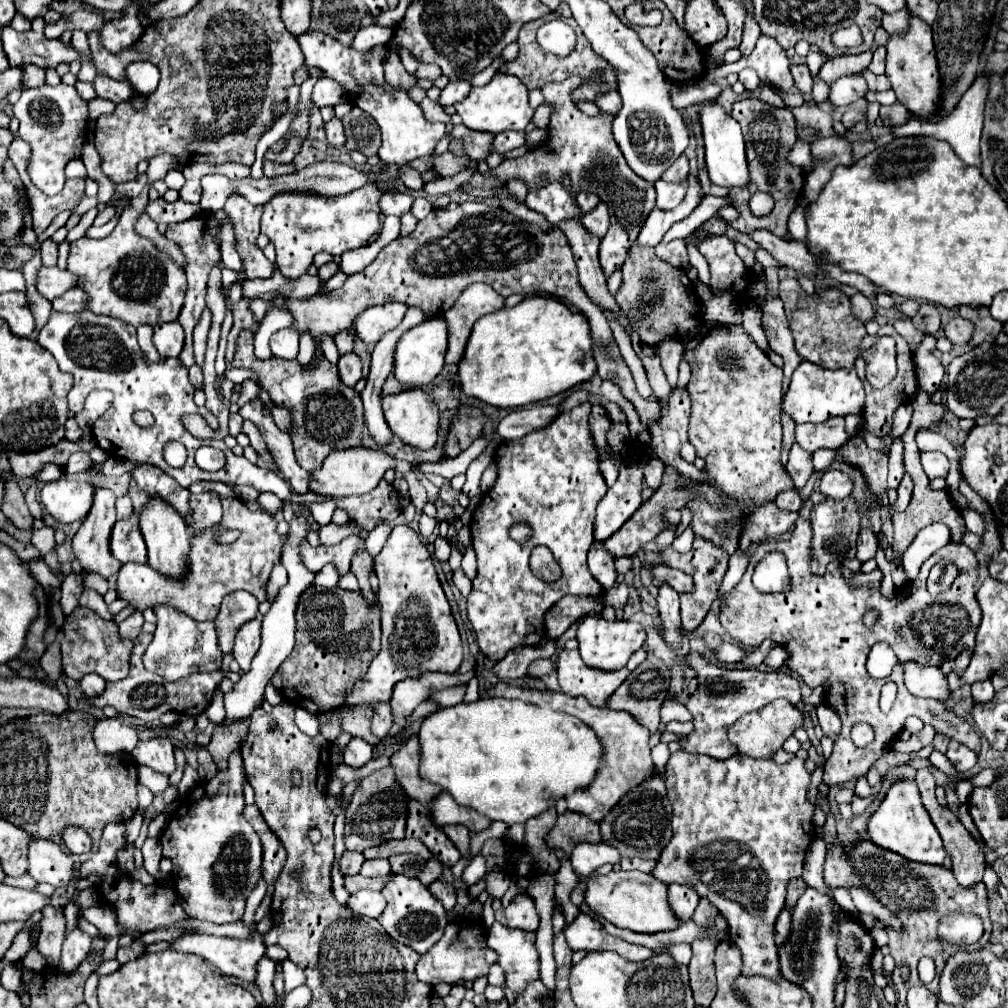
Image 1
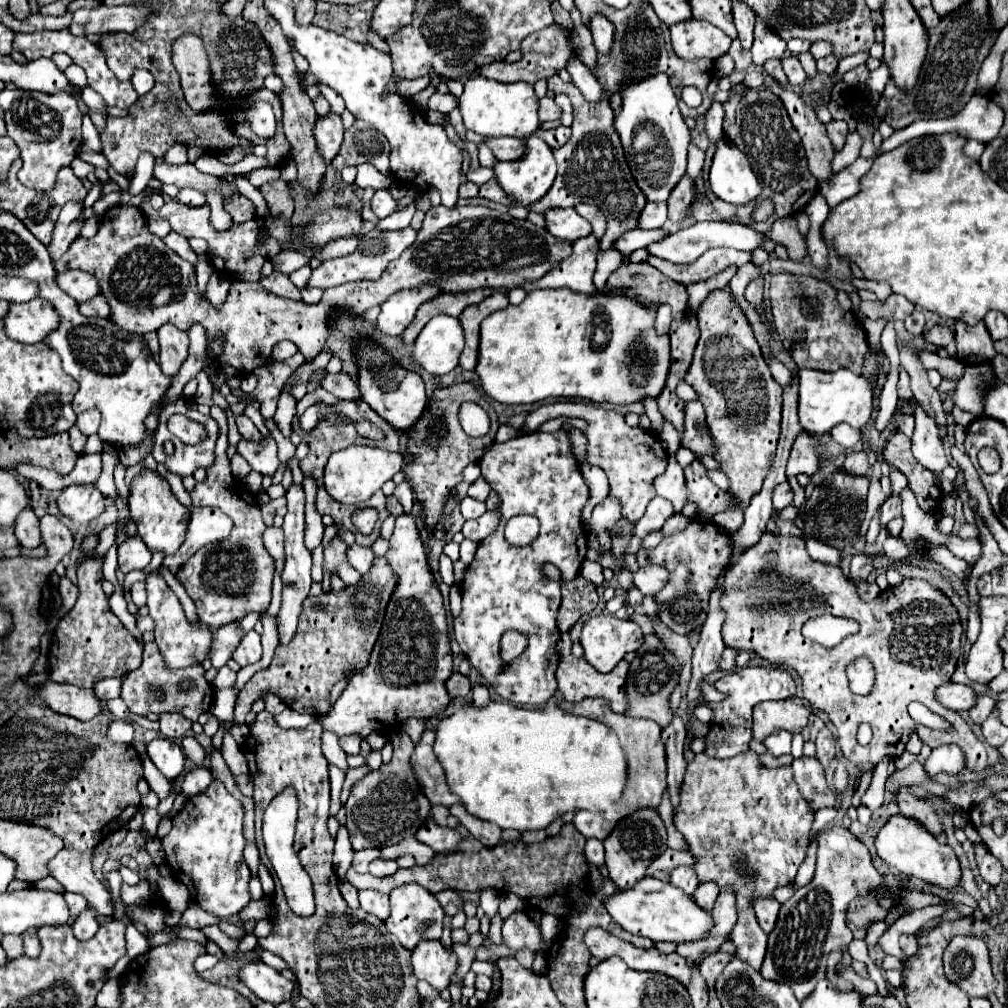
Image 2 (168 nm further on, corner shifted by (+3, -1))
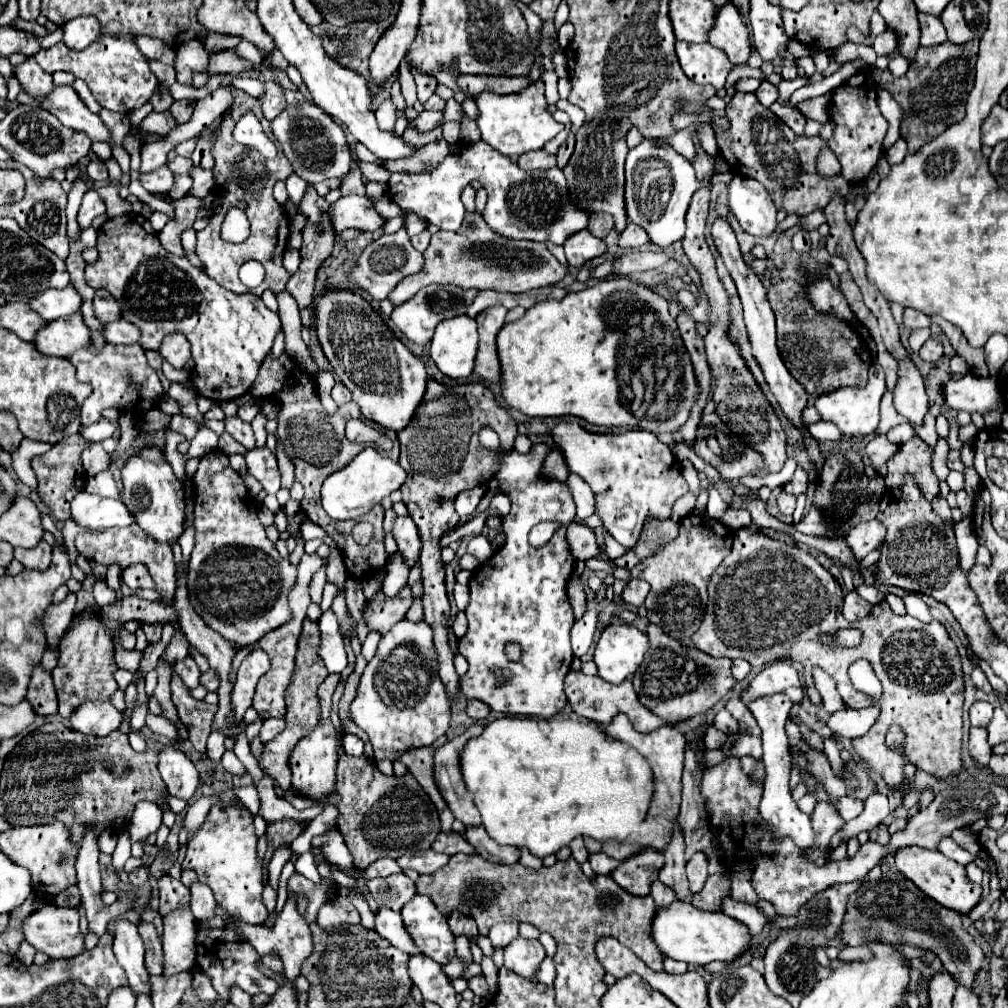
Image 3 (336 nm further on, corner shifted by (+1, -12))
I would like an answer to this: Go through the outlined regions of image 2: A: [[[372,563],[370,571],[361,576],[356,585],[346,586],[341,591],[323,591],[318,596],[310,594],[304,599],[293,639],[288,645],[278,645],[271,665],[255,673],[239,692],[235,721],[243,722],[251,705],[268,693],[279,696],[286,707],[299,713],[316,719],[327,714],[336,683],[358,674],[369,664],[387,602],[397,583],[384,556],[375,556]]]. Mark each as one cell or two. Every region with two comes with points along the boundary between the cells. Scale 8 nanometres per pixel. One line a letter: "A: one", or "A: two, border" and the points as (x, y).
A: one

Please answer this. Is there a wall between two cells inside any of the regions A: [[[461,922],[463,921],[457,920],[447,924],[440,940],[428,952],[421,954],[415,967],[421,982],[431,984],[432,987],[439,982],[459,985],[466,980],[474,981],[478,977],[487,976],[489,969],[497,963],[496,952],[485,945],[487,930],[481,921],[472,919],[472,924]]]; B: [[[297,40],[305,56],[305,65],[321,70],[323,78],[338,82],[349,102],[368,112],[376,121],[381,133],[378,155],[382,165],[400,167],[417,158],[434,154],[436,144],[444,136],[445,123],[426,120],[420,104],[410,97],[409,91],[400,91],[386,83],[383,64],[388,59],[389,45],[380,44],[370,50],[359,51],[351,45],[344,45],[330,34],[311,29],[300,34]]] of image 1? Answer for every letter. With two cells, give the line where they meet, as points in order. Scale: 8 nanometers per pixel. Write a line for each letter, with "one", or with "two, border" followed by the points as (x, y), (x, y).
A: one
B: one

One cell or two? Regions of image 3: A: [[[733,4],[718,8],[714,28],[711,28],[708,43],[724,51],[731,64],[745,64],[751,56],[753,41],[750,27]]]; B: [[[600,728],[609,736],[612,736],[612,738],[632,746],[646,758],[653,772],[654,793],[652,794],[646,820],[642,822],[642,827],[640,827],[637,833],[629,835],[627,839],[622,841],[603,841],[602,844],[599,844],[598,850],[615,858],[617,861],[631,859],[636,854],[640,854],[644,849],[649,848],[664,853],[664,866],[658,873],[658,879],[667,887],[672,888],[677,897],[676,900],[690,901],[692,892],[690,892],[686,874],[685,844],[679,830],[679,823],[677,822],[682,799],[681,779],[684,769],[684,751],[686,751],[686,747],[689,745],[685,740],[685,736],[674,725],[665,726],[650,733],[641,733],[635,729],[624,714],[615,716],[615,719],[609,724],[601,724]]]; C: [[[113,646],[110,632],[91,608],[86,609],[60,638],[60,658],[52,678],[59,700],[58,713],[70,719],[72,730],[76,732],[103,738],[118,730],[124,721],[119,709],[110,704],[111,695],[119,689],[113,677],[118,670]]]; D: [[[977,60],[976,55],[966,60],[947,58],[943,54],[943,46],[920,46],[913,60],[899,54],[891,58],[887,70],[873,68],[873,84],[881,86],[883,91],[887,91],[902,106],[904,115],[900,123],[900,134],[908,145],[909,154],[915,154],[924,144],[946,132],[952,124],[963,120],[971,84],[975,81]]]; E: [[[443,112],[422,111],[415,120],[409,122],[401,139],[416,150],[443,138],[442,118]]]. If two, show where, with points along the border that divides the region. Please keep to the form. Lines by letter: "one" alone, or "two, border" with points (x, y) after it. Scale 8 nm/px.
A: one
B: two, border (676, 821), (673, 824), (671, 839), (664, 852)
C: two, border (109, 701), (89, 700), (83, 702), (69, 716), (70, 718)
D: two, border (912, 60), (908, 69), (899, 77), (894, 76), (888, 69)
E: two, border (409, 124), (419, 131), (428, 131), (440, 125)

